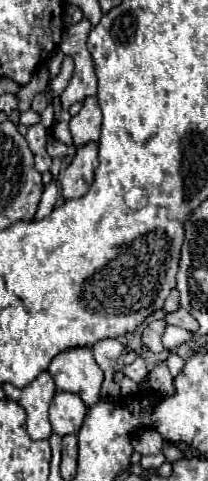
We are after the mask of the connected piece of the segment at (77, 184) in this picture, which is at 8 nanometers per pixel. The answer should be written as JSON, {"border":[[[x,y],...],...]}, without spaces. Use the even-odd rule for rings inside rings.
{"border":[[[88,143],[78,147],[74,161],[66,167],[64,177],[60,181],[62,185],[62,197],[64,199],[78,199],[86,195],[90,189],[90,183],[94,181],[94,169],[98,167],[98,145]]]}

